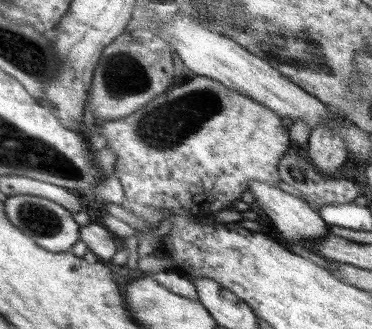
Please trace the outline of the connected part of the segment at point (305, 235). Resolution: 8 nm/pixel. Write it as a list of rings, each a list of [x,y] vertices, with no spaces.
[[[249,180],[249,191],[253,193],[256,204],[271,219],[277,231],[281,233],[283,240],[290,243],[304,243],[305,240],[317,240],[329,234],[329,225],[321,219],[321,213],[311,207],[305,200],[293,196],[277,186],[269,185],[257,180]]]

